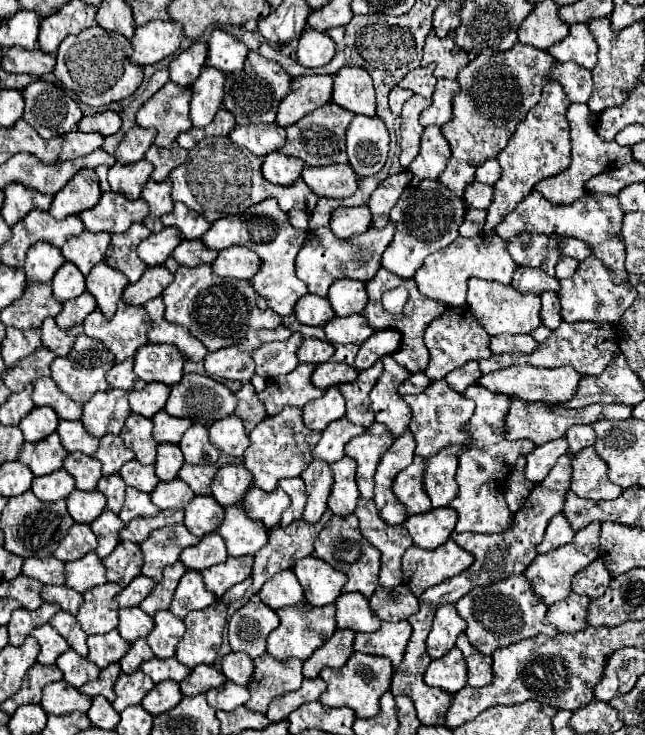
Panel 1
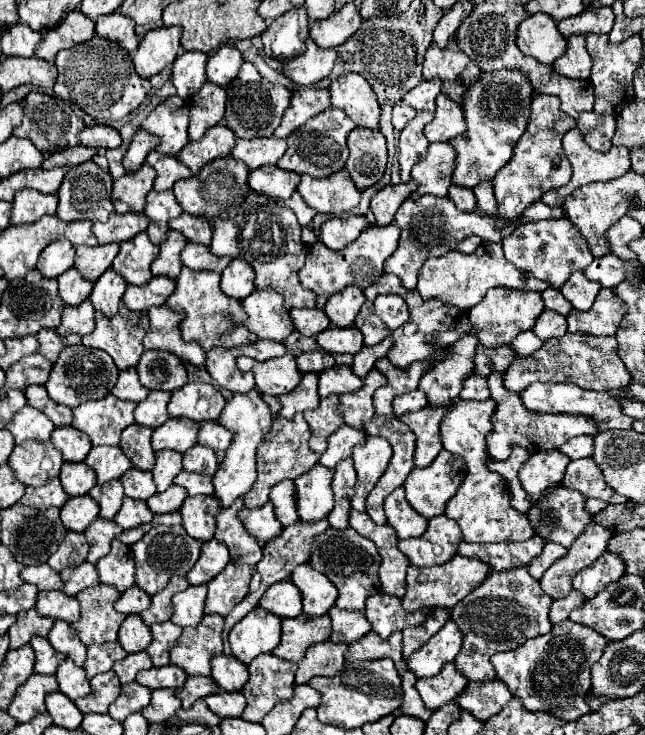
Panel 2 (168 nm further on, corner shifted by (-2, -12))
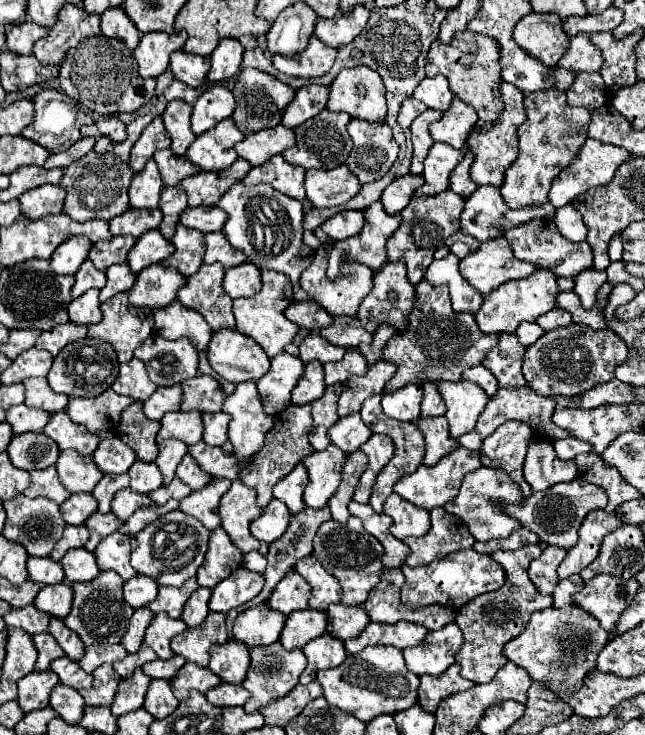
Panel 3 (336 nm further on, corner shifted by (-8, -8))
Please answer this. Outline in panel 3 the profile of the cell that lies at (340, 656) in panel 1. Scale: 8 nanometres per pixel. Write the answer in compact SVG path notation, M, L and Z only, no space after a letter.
M328 634L318 636L316 640L310 640L302 652L308 658L308 666L300 676L300 684L308 684L312 680L312 672L316 670L326 670L326 668L336 668L346 660L346 650L344 642L338 638L332 638Z

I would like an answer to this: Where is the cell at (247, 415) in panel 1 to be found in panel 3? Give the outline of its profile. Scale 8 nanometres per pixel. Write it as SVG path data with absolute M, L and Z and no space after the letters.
M254 382L236 384L234 394L222 404L222 412L232 416L228 438L240 466L246 466L248 460L264 446L264 436L274 424L274 418L262 410L264 408L260 404L260 396L256 396Z

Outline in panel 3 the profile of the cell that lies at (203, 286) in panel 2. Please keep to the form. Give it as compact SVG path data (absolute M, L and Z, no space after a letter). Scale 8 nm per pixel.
M202 264L202 268L192 274L178 292L178 300L186 308L200 312L212 330L236 326L232 314L232 298L224 292L222 278L222 264Z

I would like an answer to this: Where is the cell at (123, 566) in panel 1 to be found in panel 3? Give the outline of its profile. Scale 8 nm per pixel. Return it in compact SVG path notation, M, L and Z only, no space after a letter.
M120 532L106 536L94 550L94 556L100 570L114 570L124 580L136 574L136 570L130 566L130 538Z

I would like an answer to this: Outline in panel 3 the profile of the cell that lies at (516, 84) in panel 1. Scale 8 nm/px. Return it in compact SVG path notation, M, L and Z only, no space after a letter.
M502 82L498 86L500 90L500 100L504 100L504 112L500 114L500 120L488 130L488 132L476 132L472 130L470 136L468 136L468 146L474 150L474 164L470 168L470 176L472 180L478 184L478 186L496 186L500 188L502 182L504 182L504 172L508 170L508 166L516 160L518 156L518 144L516 144L516 128L526 120L524 116L524 94L508 84L508 82Z

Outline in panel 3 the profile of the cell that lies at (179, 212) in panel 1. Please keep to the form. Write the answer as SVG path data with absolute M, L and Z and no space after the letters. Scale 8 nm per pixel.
M196 206L196 208L186 208L180 216L180 222L188 228L200 230L202 234L208 232L218 232L224 228L228 220L228 214L220 210L218 206Z

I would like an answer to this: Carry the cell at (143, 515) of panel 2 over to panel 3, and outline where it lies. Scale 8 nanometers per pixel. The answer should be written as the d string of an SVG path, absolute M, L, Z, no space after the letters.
M124 488L124 490L116 492L116 496L112 500L112 512L120 520L128 520L136 508L150 506L150 504L152 504L152 500L148 498L148 494L138 494L132 488Z

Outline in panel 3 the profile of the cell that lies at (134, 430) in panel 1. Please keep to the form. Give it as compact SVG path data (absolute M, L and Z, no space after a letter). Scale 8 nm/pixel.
M140 400L130 404L120 414L118 436L144 462L154 462L156 456L158 456L158 446L156 446L156 434L158 434L158 430L160 430L160 422L148 420L144 416Z

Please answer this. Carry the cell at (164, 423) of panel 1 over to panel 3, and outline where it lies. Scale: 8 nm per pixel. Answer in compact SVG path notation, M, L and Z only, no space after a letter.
M196 410L190 412L172 412L166 414L162 418L162 428L158 432L158 442L168 440L168 438L176 438L180 442L184 442L186 446L196 444L198 440L202 440L202 414Z

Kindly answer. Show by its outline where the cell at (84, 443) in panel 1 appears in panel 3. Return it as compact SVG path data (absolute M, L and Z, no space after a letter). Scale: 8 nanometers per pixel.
M54 412L50 414L48 424L44 426L44 432L62 448L74 448L80 454L88 456L96 450L96 444L100 442L96 434L92 434L88 428L76 424L70 420L70 416L66 412Z

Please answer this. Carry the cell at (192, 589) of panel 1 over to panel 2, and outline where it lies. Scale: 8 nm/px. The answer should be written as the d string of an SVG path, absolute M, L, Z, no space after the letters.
M206 584L200 586L188 586L184 592L178 592L174 602L174 614L172 622L178 626L194 626L204 616L204 600L206 600Z

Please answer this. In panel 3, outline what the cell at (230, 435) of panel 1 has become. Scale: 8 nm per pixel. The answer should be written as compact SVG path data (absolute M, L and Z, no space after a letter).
M204 412L202 422L204 422L204 442L206 444L222 446L228 440L228 422L230 422L228 414Z

